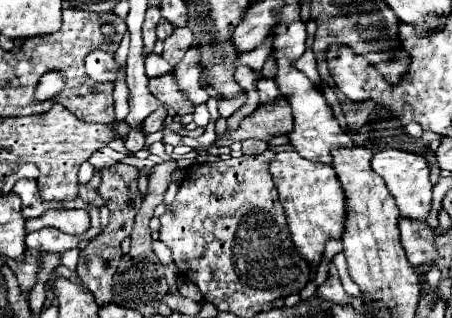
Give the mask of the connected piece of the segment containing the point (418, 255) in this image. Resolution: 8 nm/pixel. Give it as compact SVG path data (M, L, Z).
M399 217L401 245L407 253L409 263L421 263L423 267L433 265L435 261L435 231L427 227L425 221L415 221L407 217Z

